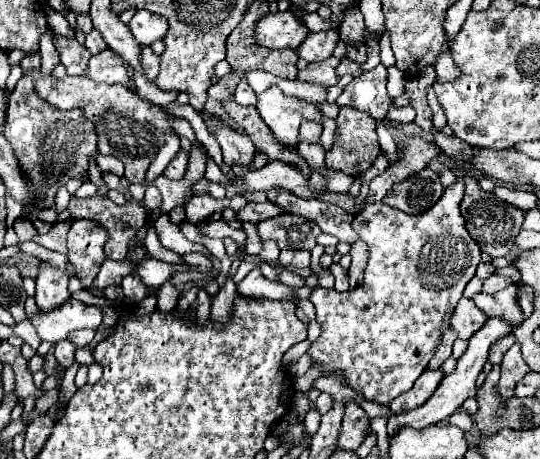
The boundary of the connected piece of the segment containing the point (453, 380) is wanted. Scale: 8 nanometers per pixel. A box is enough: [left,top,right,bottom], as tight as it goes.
[387,316,511,436]

